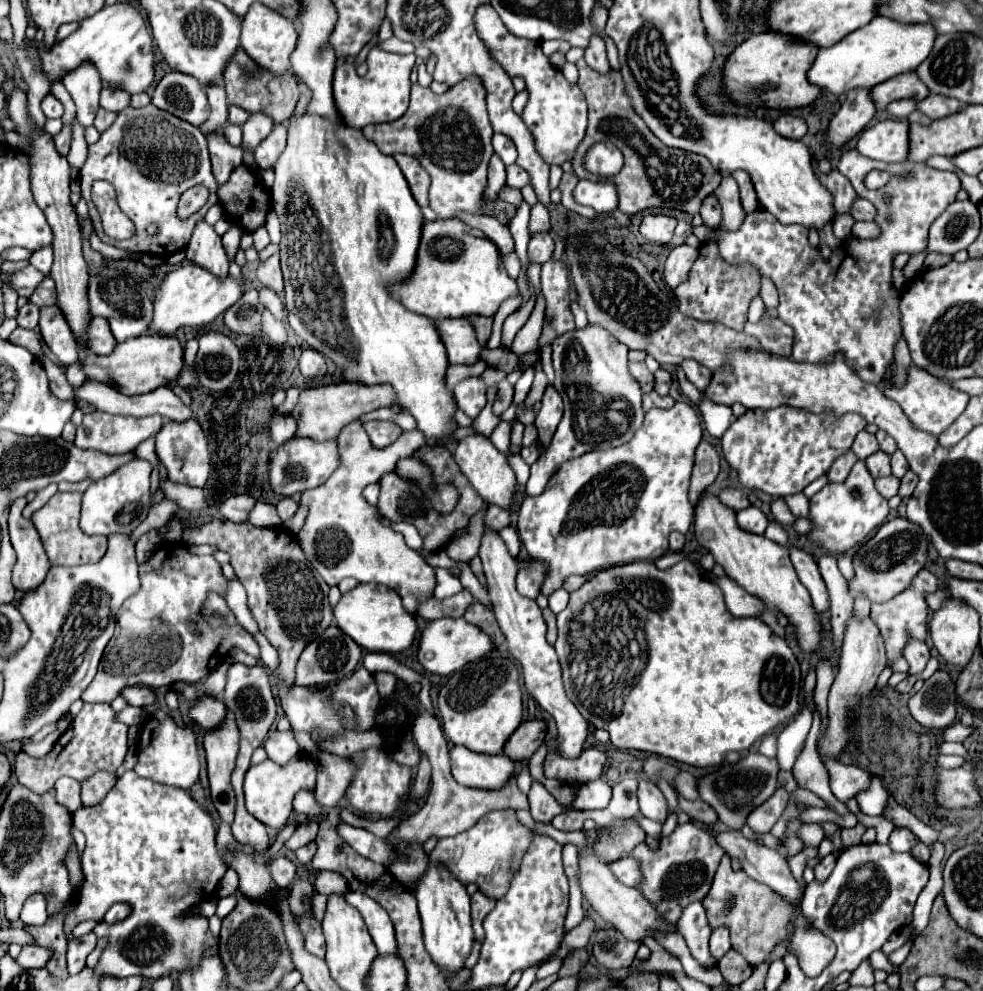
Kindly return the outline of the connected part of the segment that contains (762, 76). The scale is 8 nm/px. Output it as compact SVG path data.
M764 32L752 34L746 42L742 42L726 60L724 68L724 84L726 92L736 104L758 108L802 108L816 102L822 96L822 88L808 82L808 70L816 60L818 46L786 38L780 32Z

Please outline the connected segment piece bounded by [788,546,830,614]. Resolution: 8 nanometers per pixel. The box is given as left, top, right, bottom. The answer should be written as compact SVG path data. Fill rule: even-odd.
M788 546L788 550L790 550L790 560L796 568L800 582L808 588L808 592L812 596L814 610L820 614L826 614L830 610L830 602L828 602L828 592L826 592L826 586L822 582L822 576L818 572L816 562L810 558L808 552L804 552L798 546Z

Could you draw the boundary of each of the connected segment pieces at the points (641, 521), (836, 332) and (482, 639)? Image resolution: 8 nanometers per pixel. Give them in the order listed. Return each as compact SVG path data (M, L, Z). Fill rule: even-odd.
M676 402L668 410L652 408L634 438L622 446L608 450L586 452L578 458L566 460L550 478L544 494L526 496L518 518L518 536L530 558L548 562L550 574L544 580L542 594L562 586L562 580L572 574L592 574L608 566L628 564L634 560L658 560L668 552L668 536L672 530L686 534L694 506L688 500L690 472L694 464L694 450L702 440L702 426L696 410L686 402Z
M856 148L842 152L838 172L852 182L858 196L876 206L878 214L874 222L880 228L878 238L844 240L830 258L822 258L820 250L808 242L808 228L798 224L782 224L762 208L746 216L738 230L712 230L702 224L694 228L694 234L700 242L716 242L720 256L728 264L750 264L776 284L780 296L776 308L778 318L794 328L792 358L802 362L828 362L832 354L842 352L848 366L852 366L864 382L878 386L890 376L894 350L902 338L900 292L892 282L894 256L924 250L930 224L956 200L960 178L956 172L944 172L916 162L884 164L862 156ZM876 168L888 170L890 174L912 172L914 176L910 180L900 180L894 176L886 186L868 190L864 184L866 174ZM884 194L890 194L890 204L884 202Z
M442 618L442 620L430 622L426 626L426 630L422 632L418 660L428 672L448 676L474 660L488 658L494 650L496 650L496 646L488 638L488 634L484 630L480 630L478 626L466 622L464 618Z

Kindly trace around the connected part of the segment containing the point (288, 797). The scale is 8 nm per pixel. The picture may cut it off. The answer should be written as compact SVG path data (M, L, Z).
M298 752L290 762L286 762L284 766L272 762L272 760L264 760L256 766L252 766L246 772L246 780L244 780L244 794L246 794L246 808L248 812L258 818L264 826L270 828L278 828L282 830L290 818L292 812L292 800L294 796L304 788L304 790L314 790L316 786L316 762L304 754Z

